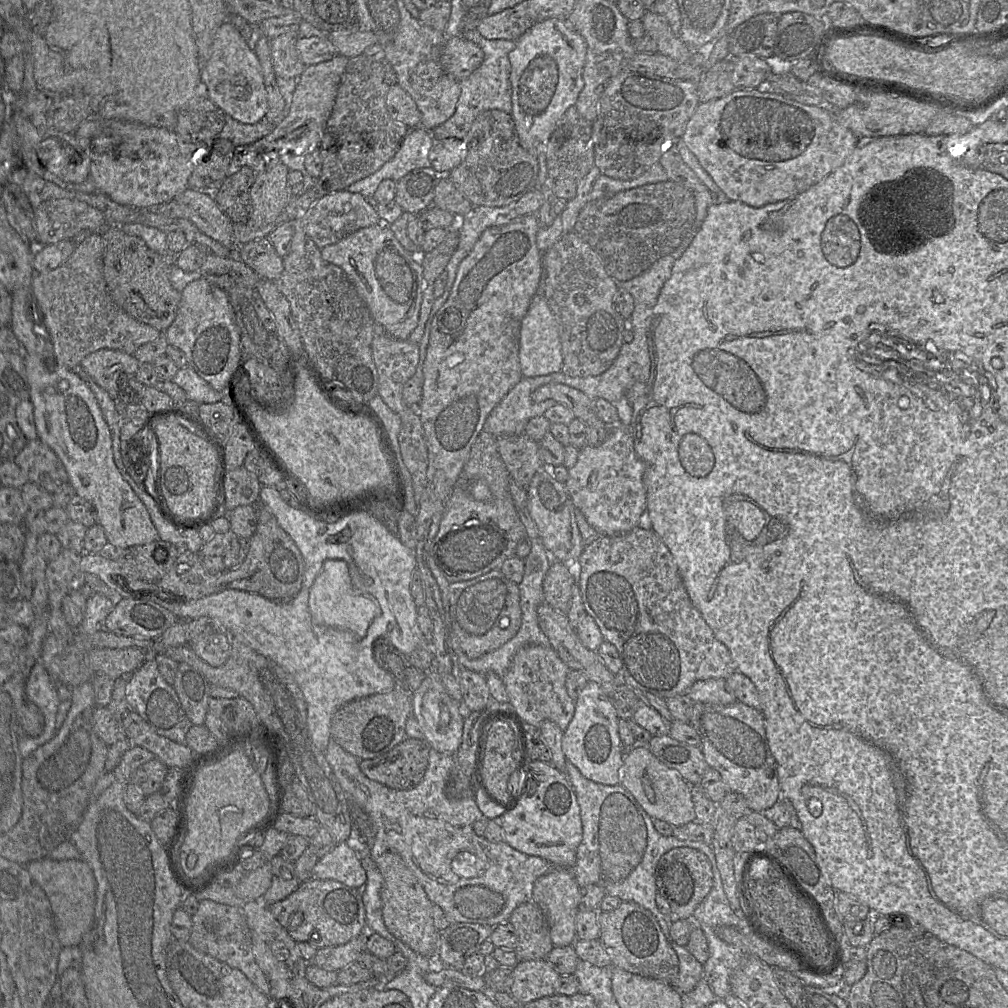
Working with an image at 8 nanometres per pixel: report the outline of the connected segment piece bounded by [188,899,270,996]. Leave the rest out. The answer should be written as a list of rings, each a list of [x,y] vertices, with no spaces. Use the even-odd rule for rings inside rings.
[[[201,900],[196,913],[191,916],[192,931],[188,942],[198,951],[207,954],[232,968],[239,969],[265,995],[269,994],[268,980],[257,964],[242,907]]]

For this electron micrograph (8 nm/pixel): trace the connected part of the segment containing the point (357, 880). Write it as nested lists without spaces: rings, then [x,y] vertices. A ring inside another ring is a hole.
[[[354,838],[353,842],[335,844],[326,855],[319,858],[313,868],[313,878],[339,881],[350,888],[362,890],[367,876],[354,845]]]

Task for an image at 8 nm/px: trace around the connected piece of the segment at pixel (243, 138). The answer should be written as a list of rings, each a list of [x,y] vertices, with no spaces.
[[[225,114],[225,124],[218,137],[226,137],[233,146],[246,146],[268,135],[275,126],[264,118],[254,124],[244,124]]]

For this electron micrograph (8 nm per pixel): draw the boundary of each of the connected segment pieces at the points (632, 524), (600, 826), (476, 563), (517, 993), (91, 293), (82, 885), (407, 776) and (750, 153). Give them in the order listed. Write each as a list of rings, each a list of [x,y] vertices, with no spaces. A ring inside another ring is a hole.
[[[622,423],[609,426],[605,441],[597,447],[585,446],[579,450],[576,464],[568,469],[565,488],[576,509],[580,510],[587,522],[599,535],[617,535],[628,532],[643,523],[647,516],[647,491],[644,484],[645,464],[638,457],[629,426]]]
[[[567,759],[566,776],[575,792],[582,823],[582,839],[574,864],[574,876],[579,887],[596,884],[604,888],[606,895],[639,904],[654,915],[665,937],[669,937],[672,921],[659,912],[655,902],[656,866],[660,857],[672,848],[699,850],[699,841],[660,834],[654,827],[654,819],[622,785],[604,785],[587,779]]]
[[[481,431],[471,447],[463,473],[447,499],[438,533],[430,543],[430,555],[435,556],[436,563],[449,583],[471,580],[491,570],[500,569],[506,559],[515,556],[518,543],[527,538],[509,491],[510,480],[511,476],[498,452],[496,438]],[[476,480],[486,482],[492,495],[491,500],[477,501],[472,497],[469,486]]]
[[[547,959],[518,961],[508,991],[516,1000],[526,1004],[555,994],[559,977]]]
[[[93,232],[79,243],[70,257],[48,272],[35,272],[30,285],[36,306],[49,330],[56,366],[74,368],[83,358],[100,349],[114,349],[133,355],[143,344],[154,341],[162,333],[124,312],[111,298],[103,274],[104,241],[101,232]]]
[[[80,860],[31,861],[26,865],[34,883],[39,885],[49,899],[57,937],[62,947],[79,946],[94,921],[96,880],[89,864]]]
[[[404,738],[376,758],[359,760],[359,768],[369,779],[394,790],[411,790],[422,780],[428,766],[430,746],[424,739]]]
[[[758,88],[736,89],[719,99],[700,103],[681,138],[730,200],[755,208],[792,198],[820,182],[845,162],[859,140],[835,119],[830,107],[802,104]]]

